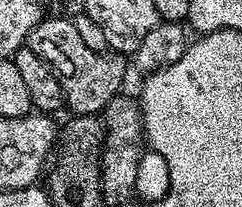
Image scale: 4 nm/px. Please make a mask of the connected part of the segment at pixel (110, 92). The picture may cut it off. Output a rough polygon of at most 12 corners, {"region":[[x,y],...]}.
{"region":[[44,17],[28,45],[57,72],[73,115],[101,113],[127,59],[88,48],[69,17]]}

